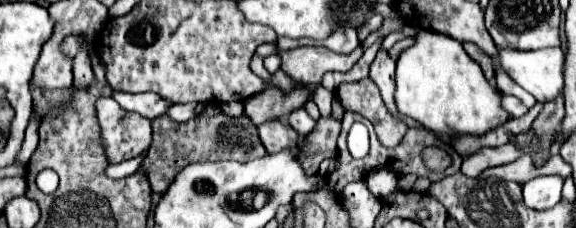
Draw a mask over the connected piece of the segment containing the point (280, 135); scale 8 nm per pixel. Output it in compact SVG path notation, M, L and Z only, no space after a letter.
M266 121L258 125L258 135L268 153L298 147L298 133L290 129L290 125L284 125L282 121Z

